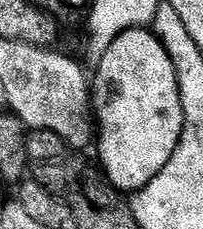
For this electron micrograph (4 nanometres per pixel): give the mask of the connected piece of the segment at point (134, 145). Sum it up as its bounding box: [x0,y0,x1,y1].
[90,29,184,193]

